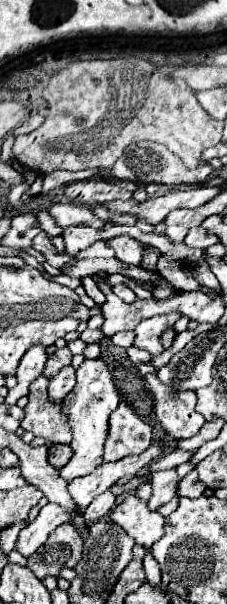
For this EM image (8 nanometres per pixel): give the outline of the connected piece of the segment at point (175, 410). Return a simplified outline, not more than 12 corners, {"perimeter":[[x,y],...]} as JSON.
{"perimeter":[[145,377],[165,435],[193,437],[205,423],[195,393]]}

